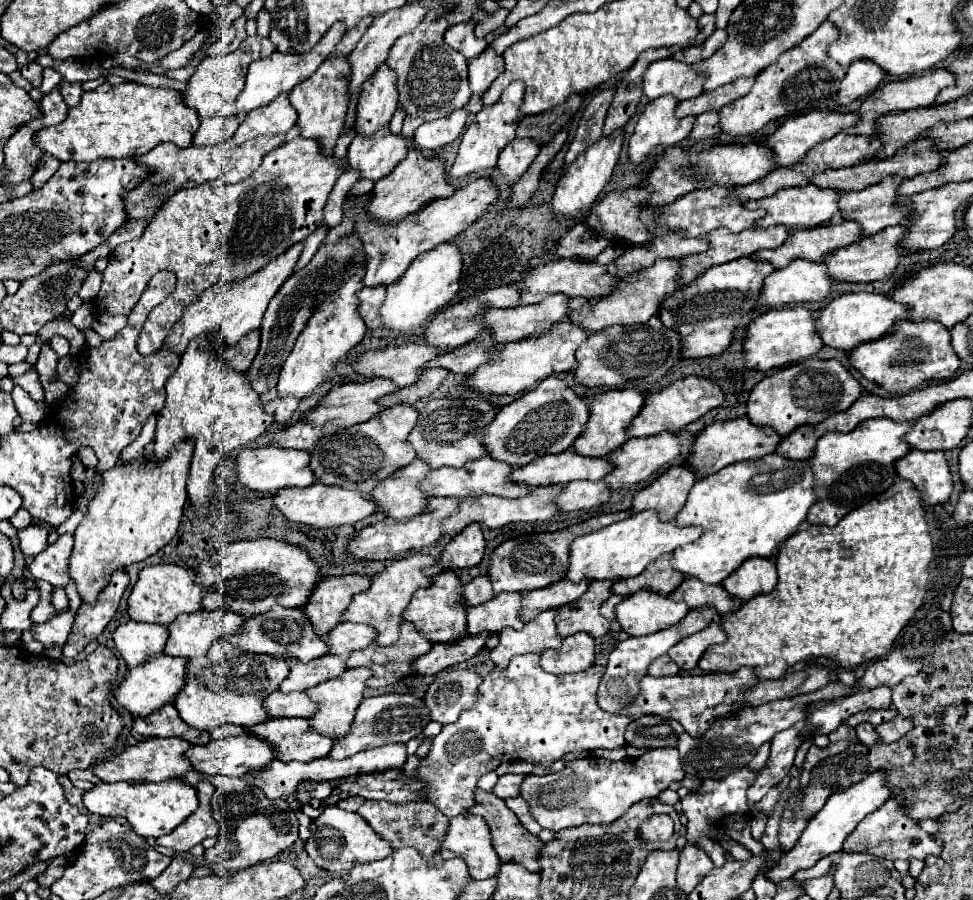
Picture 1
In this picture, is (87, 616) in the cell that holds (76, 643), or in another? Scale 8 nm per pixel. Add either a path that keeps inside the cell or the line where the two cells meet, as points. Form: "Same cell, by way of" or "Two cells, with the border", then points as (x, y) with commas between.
Same cell, by way of (79, 629)

